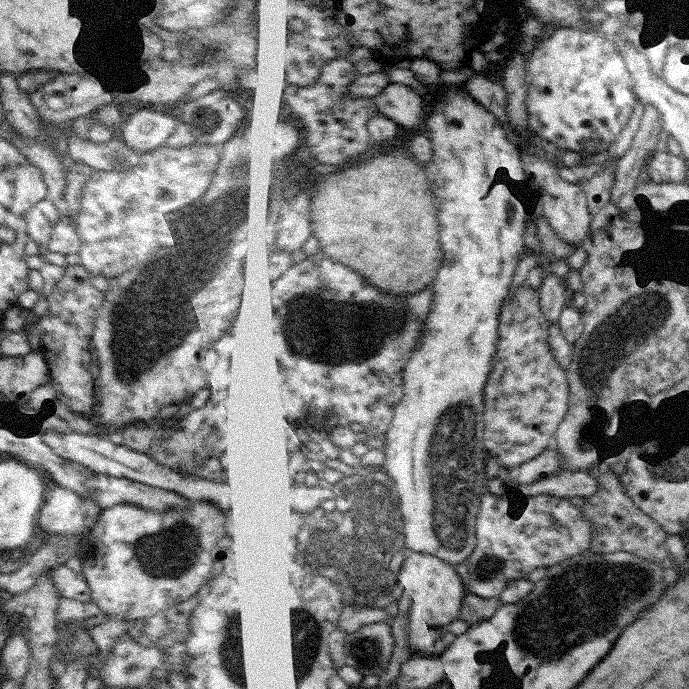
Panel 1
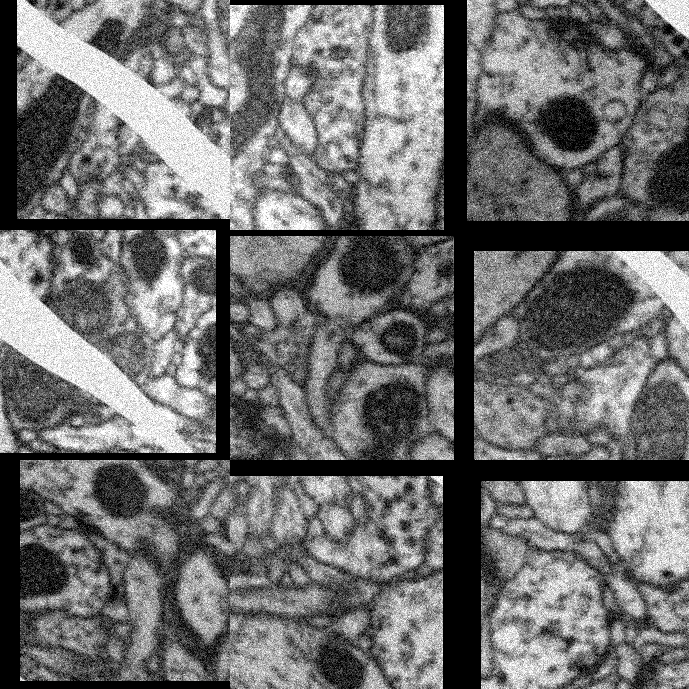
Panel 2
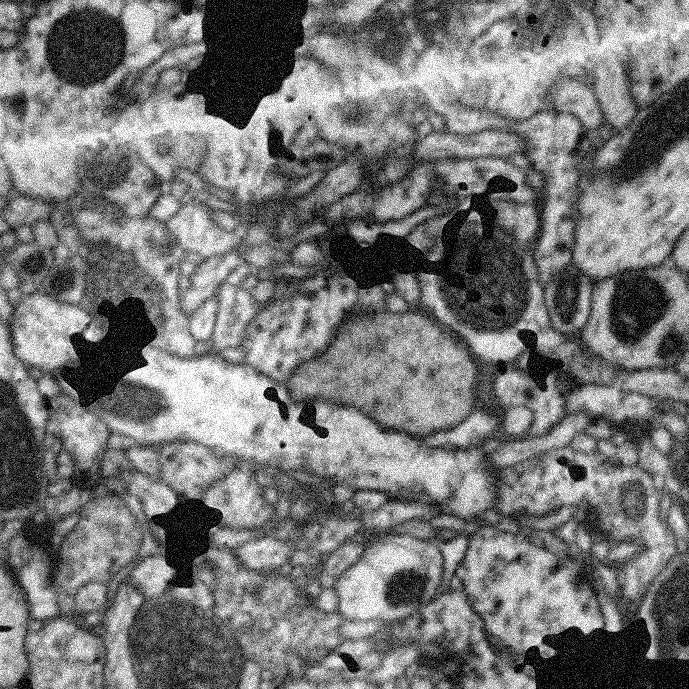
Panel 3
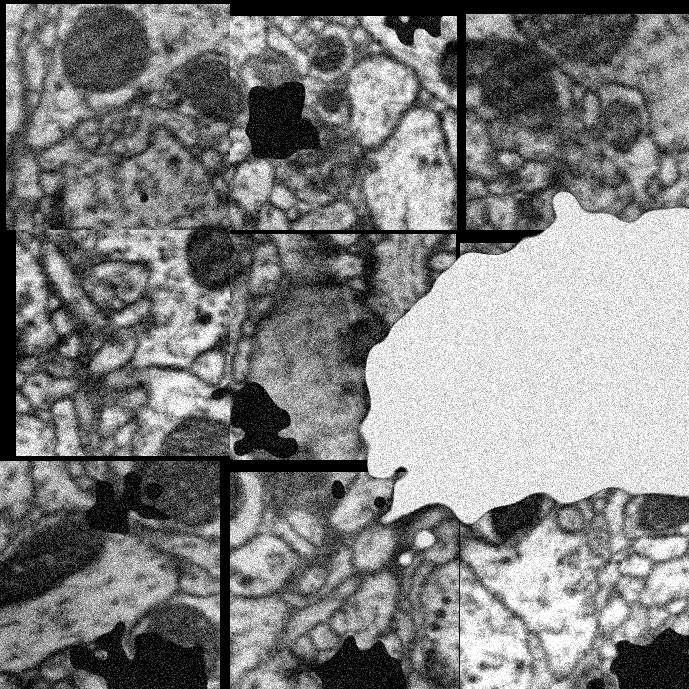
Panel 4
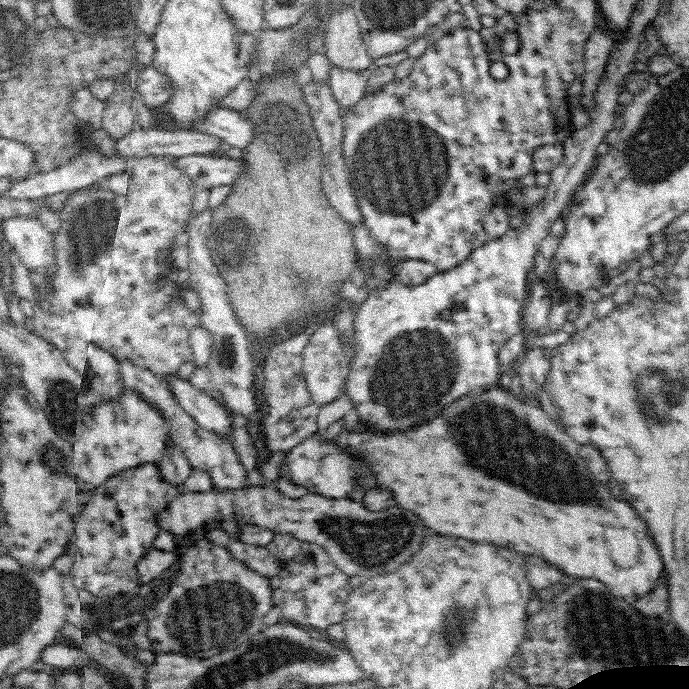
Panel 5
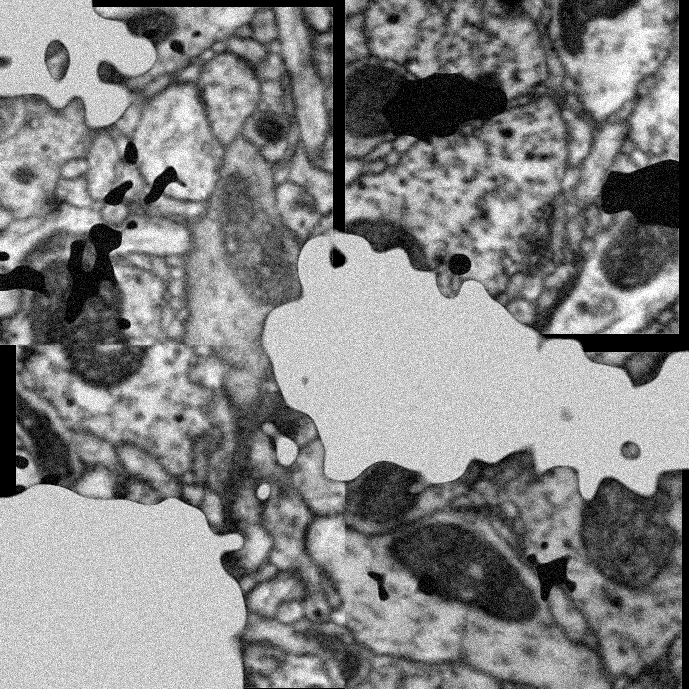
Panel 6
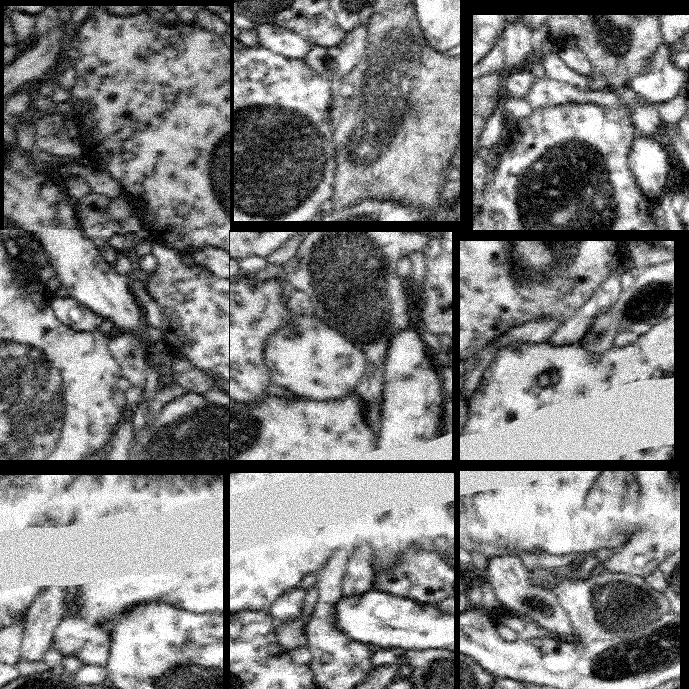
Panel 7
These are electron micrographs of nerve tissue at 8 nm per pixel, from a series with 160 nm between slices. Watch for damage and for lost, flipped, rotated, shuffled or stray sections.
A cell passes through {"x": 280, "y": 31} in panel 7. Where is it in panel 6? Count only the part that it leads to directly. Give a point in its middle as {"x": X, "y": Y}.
{"x": 328, "y": 189}

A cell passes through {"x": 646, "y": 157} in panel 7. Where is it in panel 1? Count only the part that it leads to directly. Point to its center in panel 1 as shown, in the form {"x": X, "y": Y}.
{"x": 554, "y": 296}

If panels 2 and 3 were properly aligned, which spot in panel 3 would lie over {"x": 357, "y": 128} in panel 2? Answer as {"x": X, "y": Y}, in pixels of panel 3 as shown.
{"x": 319, "y": 486}

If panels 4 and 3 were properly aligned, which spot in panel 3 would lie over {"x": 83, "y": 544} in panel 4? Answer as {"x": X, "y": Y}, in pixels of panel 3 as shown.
{"x": 572, "y": 208}

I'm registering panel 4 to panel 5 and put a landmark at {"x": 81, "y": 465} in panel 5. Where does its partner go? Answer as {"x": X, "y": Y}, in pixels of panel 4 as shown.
{"x": 522, "y": 574}

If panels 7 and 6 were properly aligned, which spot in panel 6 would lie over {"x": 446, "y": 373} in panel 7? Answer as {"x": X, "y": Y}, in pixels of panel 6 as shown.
{"x": 206, "y": 474}

